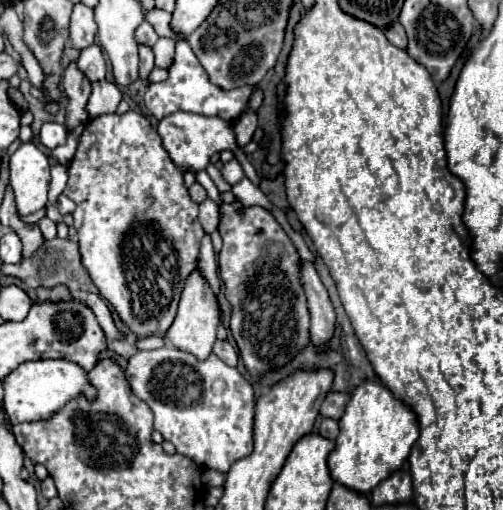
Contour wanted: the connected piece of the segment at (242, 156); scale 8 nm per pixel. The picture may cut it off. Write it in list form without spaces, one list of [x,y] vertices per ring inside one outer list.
[[[180,112],[180,114],[170,114],[166,120],[160,120],[158,124],[158,134],[162,138],[162,146],[168,152],[170,160],[178,166],[182,172],[200,172],[210,164],[210,156],[214,152],[222,150],[232,150],[234,156],[241,164],[245,176],[255,185],[259,186],[260,177],[255,168],[248,161],[247,155],[242,148],[236,146],[236,138],[232,132],[232,124],[226,124],[226,120],[218,120],[212,116],[202,116],[202,114],[192,114],[192,112]]]

